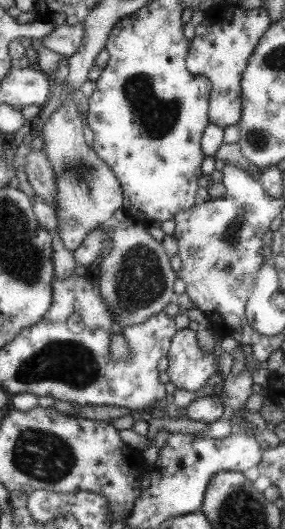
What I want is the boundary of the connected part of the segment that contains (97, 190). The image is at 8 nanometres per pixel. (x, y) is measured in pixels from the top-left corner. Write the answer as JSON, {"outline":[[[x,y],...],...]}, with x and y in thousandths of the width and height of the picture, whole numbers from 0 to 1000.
{"outline":[[[242,176],[218,183],[211,200],[154,229],[147,244],[130,248],[154,272],[144,287],[168,297],[196,338],[196,439],[218,452],[218,463],[249,476],[288,459],[309,437],[379,418],[411,393],[428,393],[435,380],[421,348],[386,314],[302,276],[288,257],[295,233],[298,225],[270,210]]]}

